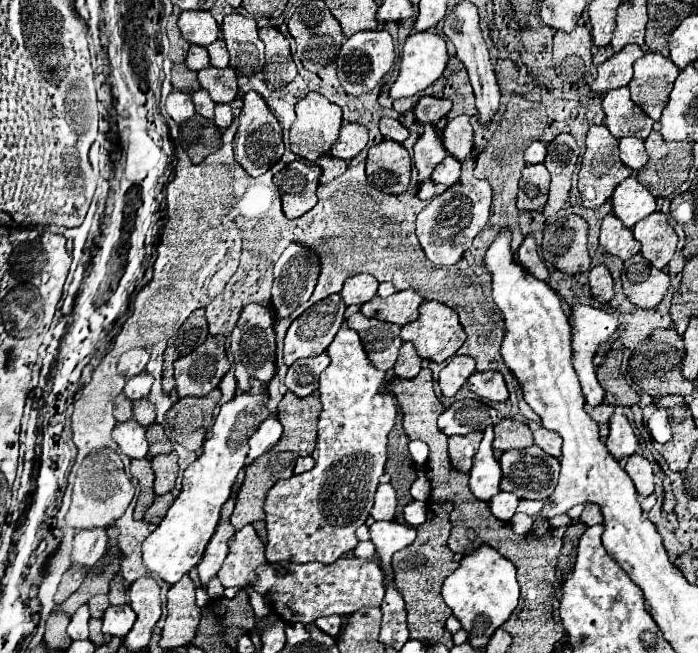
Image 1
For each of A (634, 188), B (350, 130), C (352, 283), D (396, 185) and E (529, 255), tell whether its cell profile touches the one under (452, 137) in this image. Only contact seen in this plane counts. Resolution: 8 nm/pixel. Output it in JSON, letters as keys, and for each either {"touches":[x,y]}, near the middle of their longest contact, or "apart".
{"A":"apart","B":"apart","C":"apart","D":"apart","E":"apart"}

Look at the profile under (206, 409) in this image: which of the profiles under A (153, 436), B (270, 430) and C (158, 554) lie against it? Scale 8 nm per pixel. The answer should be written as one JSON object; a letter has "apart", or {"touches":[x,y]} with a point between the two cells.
{"A":{"touches":[166,434]},"B":"apart","C":{"touches":[203,442]}}

